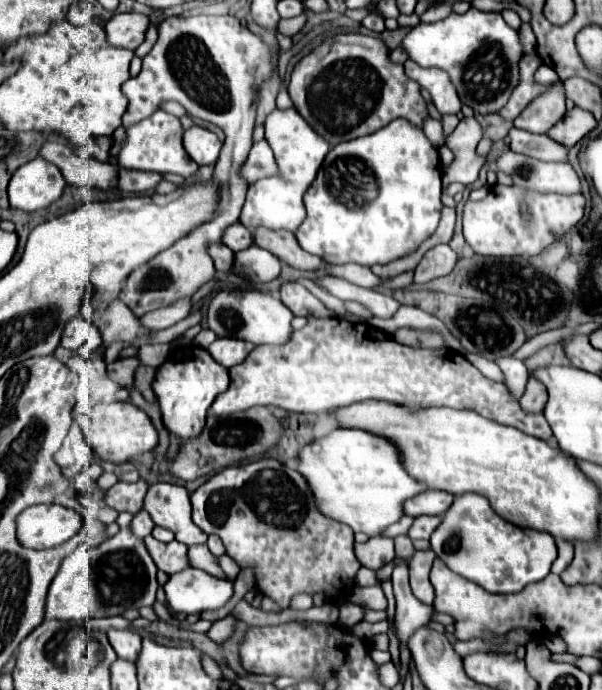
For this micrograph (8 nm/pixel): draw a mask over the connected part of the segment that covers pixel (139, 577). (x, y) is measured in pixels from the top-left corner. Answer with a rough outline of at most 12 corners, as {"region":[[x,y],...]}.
{"region":[[133,514],[61,562],[45,620],[105,618],[155,602],[157,568]]}

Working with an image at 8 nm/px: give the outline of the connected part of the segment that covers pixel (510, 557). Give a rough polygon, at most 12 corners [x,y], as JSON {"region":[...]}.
{"region":[[479,494],[453,500],[433,552],[491,594],[543,580],[555,538]]}

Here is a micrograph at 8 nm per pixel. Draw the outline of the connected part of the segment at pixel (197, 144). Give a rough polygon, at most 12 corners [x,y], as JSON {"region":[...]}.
{"region":[[191,126],[183,148],[199,166],[215,164],[221,142],[215,132]]}

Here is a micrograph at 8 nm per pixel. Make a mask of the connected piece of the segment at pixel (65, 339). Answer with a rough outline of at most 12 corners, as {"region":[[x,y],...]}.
{"region":[[77,316],[65,324],[61,346],[77,350],[85,342],[97,348],[101,334]]}

